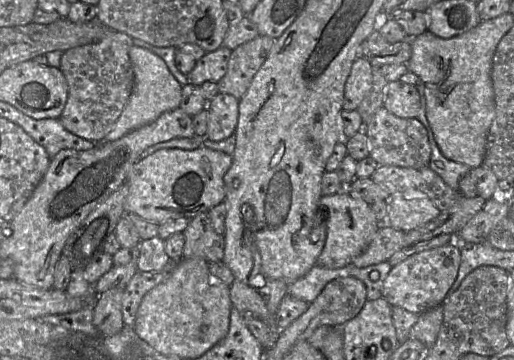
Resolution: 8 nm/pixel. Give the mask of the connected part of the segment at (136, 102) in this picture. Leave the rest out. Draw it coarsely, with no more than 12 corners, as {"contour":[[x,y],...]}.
{"contour":[[132,45],[134,83],[104,141],[179,107],[182,86],[165,62]]}

